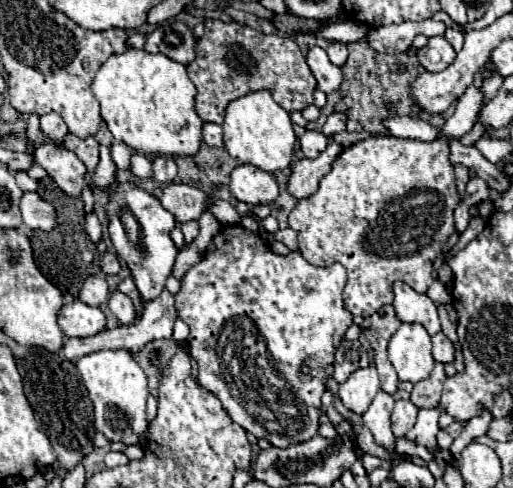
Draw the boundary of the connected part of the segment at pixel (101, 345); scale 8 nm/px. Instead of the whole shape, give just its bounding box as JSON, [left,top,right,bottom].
[62,289,178,361]

